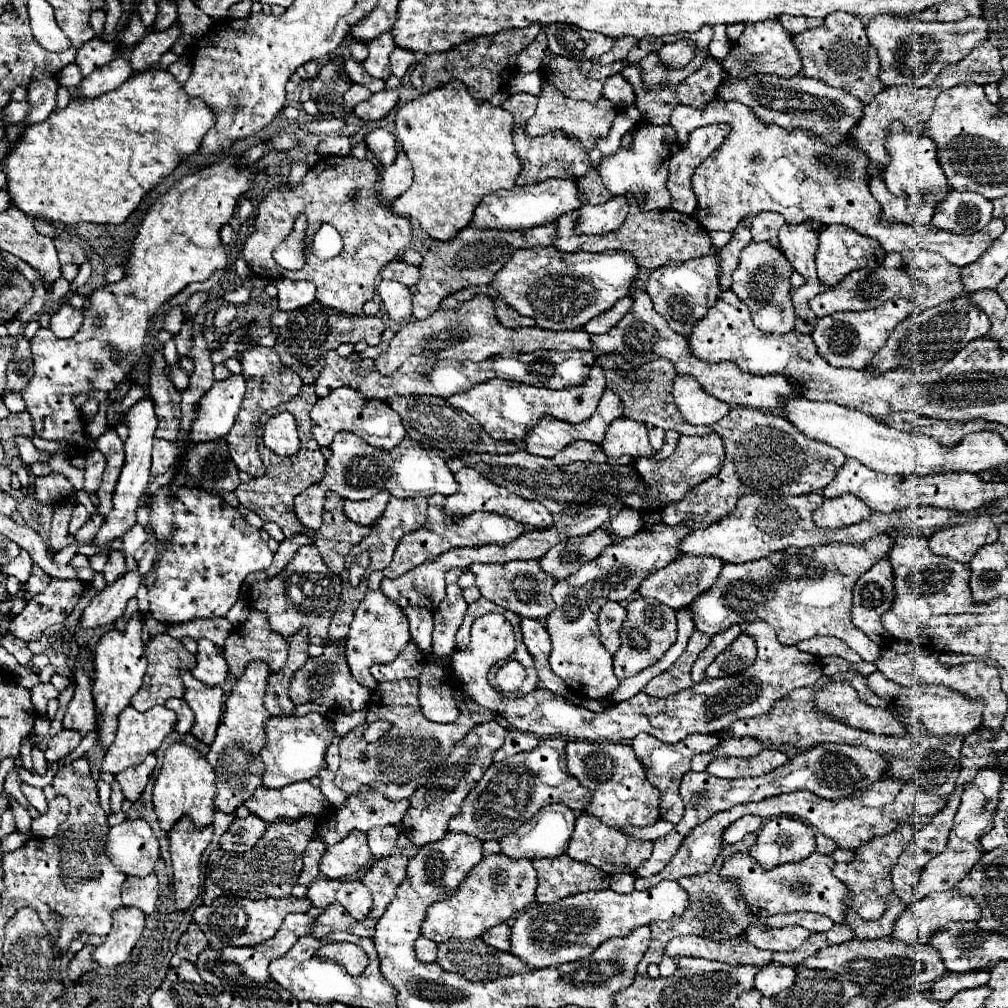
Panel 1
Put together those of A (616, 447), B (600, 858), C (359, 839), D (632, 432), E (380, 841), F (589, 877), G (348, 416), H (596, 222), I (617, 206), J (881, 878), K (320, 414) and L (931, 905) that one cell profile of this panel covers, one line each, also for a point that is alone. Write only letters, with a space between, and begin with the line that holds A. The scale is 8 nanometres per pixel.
A D
B
C
E
F
G K
H I
J
L

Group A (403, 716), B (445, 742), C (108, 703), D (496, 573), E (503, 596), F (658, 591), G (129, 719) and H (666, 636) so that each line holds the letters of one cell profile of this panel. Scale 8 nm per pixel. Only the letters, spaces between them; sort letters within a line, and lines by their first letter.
A B
C
D E
F
G
H

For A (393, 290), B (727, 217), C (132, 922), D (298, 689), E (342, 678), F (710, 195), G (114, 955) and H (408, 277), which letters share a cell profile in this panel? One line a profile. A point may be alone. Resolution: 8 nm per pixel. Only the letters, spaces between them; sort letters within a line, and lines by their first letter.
A
B F
C G
D E
H

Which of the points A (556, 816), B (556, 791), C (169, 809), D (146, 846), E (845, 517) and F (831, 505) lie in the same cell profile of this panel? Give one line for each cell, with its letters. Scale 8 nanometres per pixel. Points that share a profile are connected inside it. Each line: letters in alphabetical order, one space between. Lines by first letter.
A
B
C
D
E F

